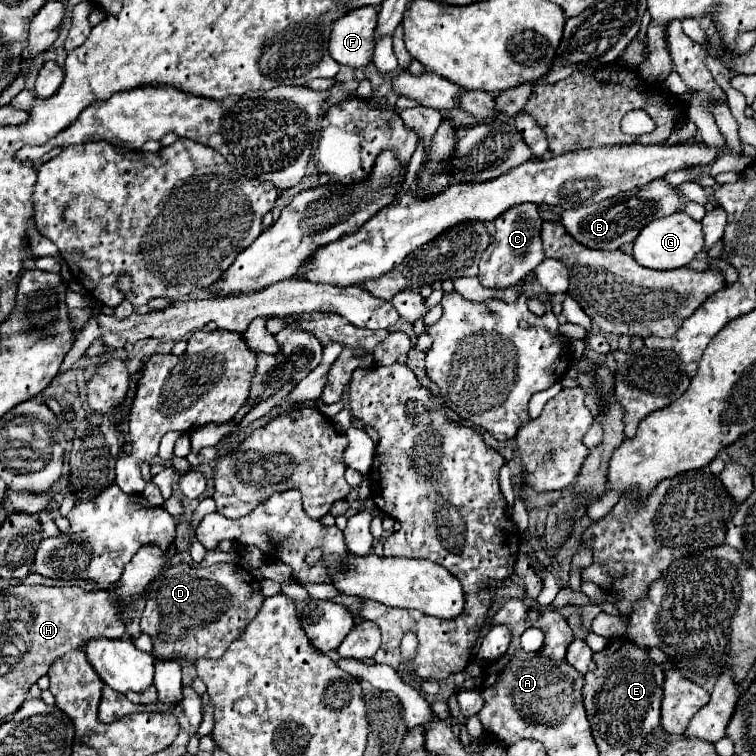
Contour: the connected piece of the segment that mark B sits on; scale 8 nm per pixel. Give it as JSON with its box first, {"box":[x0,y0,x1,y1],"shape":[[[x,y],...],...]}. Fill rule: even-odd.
{"box":[562,178,680,250],"shape":[[[662,178],[658,182],[648,182],[642,190],[630,190],[630,194],[618,194],[618,198],[608,198],[598,206],[582,206],[576,210],[562,212],[562,224],[570,236],[574,236],[580,244],[598,250],[618,250],[626,242],[634,242],[640,230],[658,218],[674,214],[680,210],[680,196],[674,188],[670,188]]]}

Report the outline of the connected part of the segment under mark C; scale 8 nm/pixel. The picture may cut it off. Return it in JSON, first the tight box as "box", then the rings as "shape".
{"box":[478,204,544,288],"shape":[[[526,204],[514,210],[508,210],[506,214],[500,214],[494,220],[494,224],[496,224],[494,242],[490,242],[490,246],[484,250],[480,258],[478,278],[484,288],[510,288],[544,260],[542,240],[540,240],[542,218],[536,206]]]}

